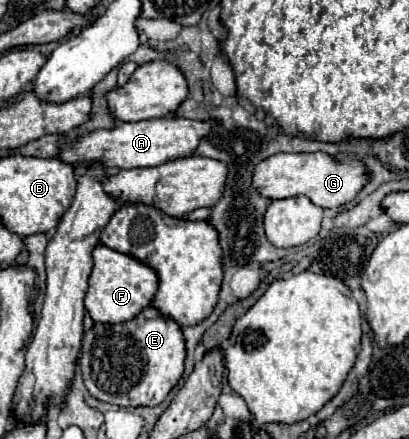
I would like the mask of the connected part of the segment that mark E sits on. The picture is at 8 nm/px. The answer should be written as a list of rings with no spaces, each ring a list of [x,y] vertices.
[[[146,307],[132,321],[118,325],[94,325],[84,333],[80,371],[92,397],[118,407],[156,407],[184,373],[184,339],[172,319],[160,317],[154,307]]]

